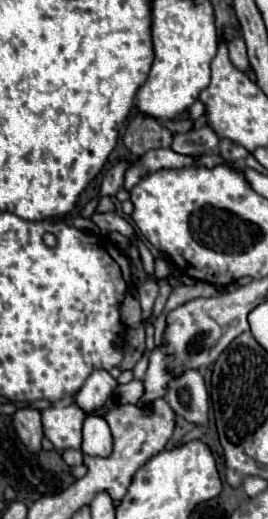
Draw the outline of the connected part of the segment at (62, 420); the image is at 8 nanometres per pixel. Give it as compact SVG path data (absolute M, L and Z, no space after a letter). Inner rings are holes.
M109 397L99 411L85 413L77 403L67 407L49 407L43 411L43 431L45 437L55 445L55 449L81 449L83 443L83 423L89 415L103 417L109 409L115 407L115 399Z

